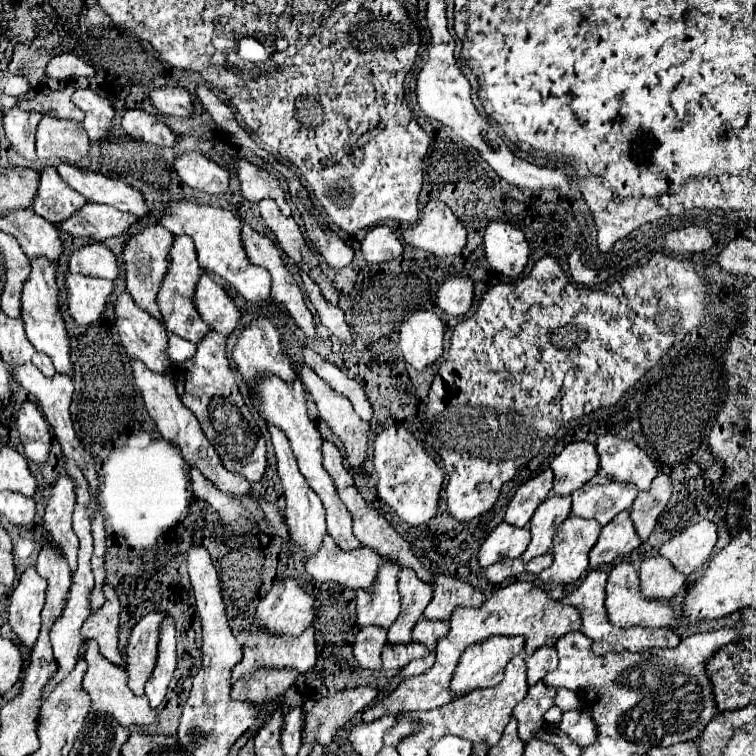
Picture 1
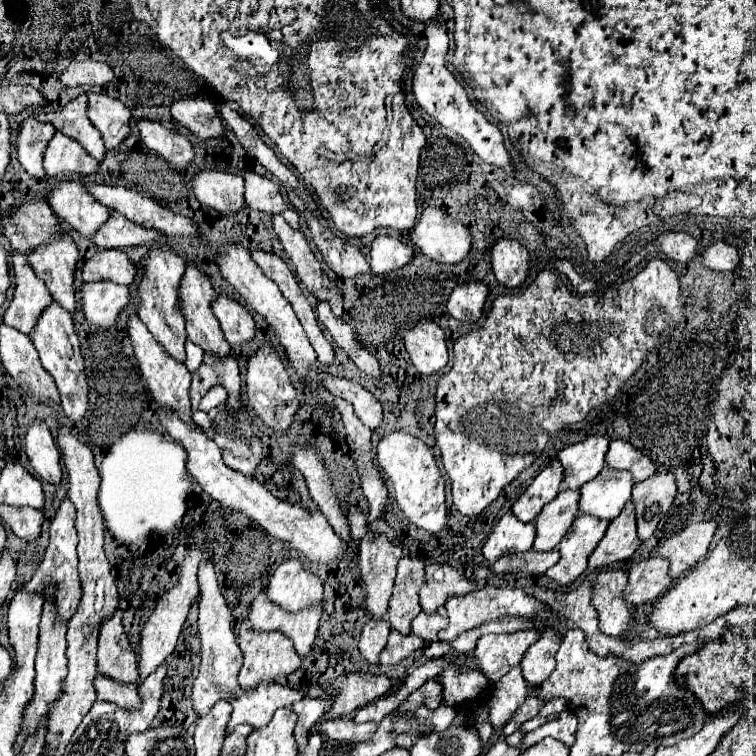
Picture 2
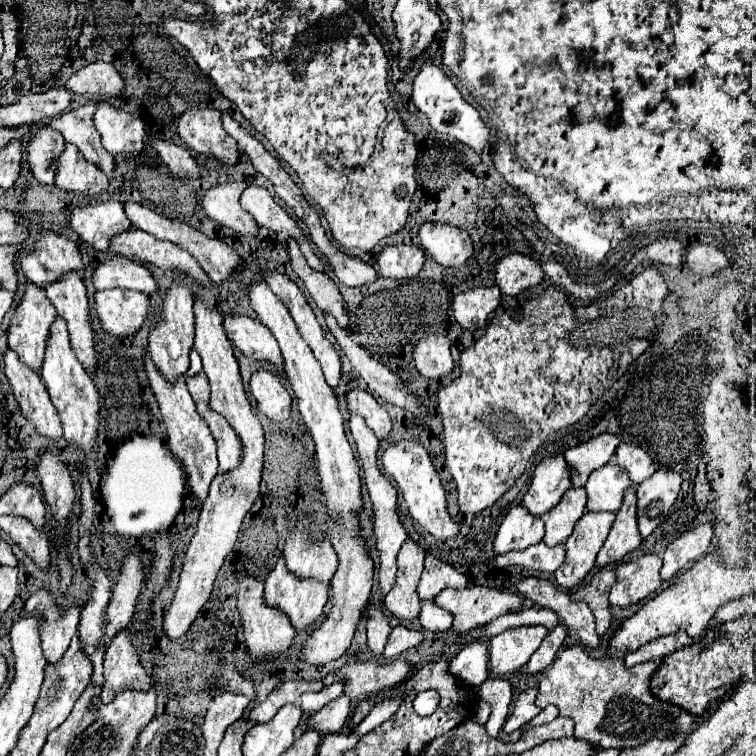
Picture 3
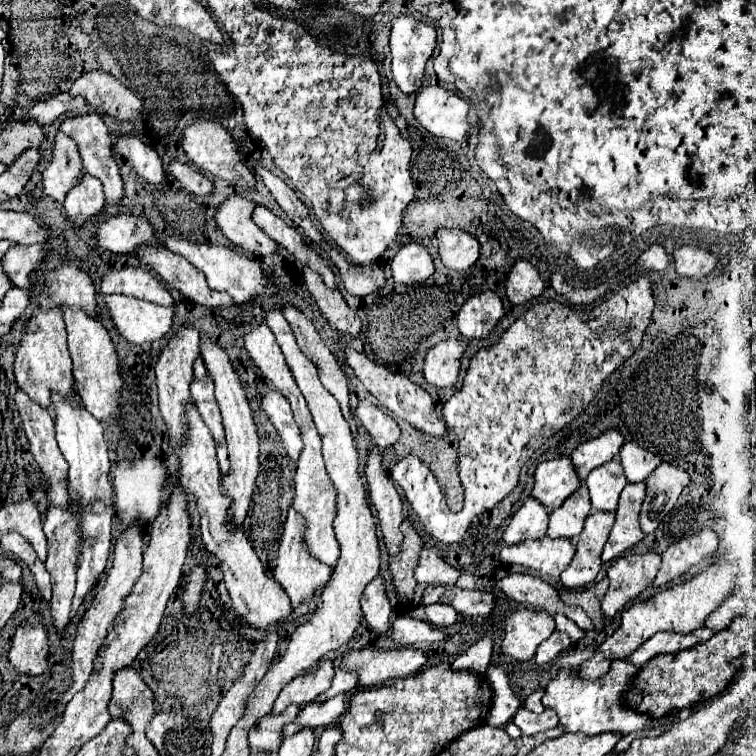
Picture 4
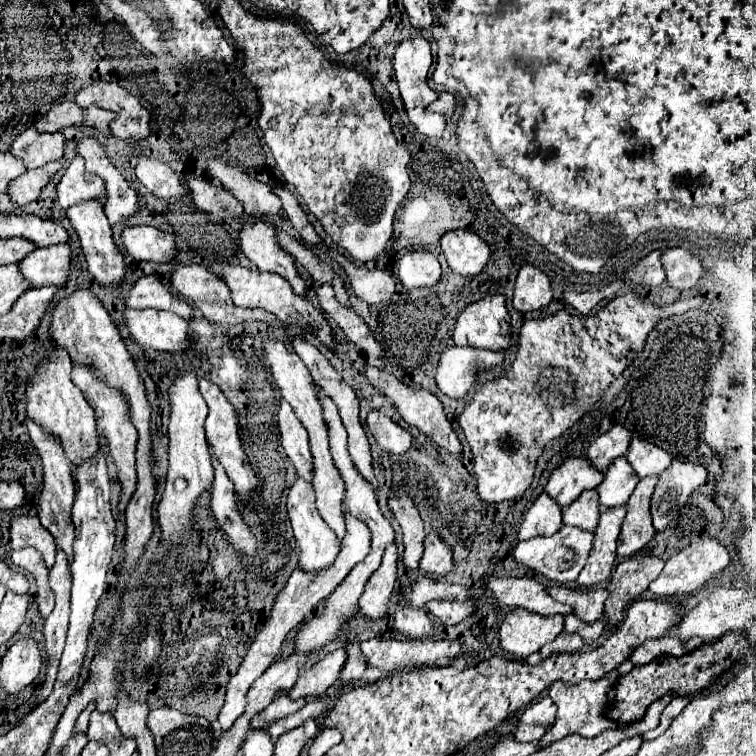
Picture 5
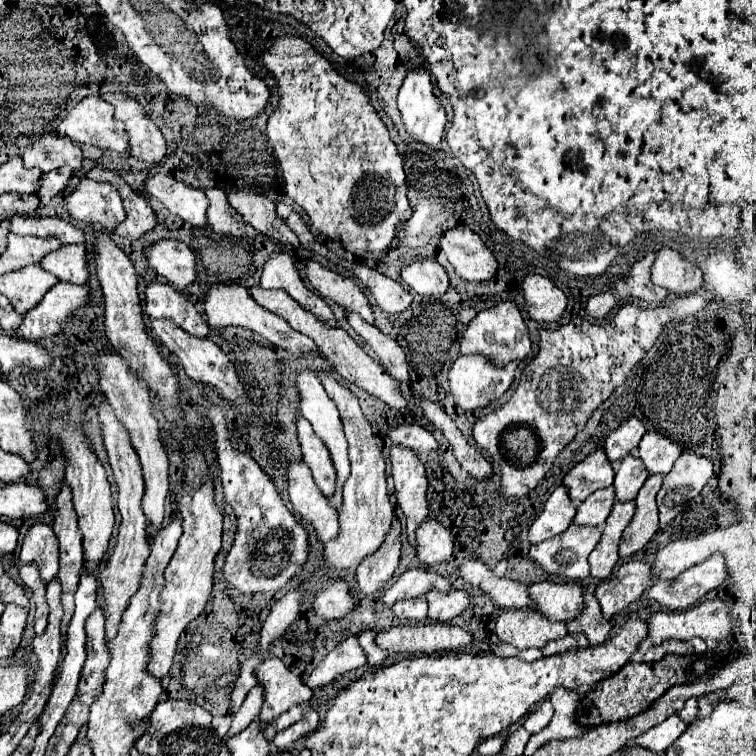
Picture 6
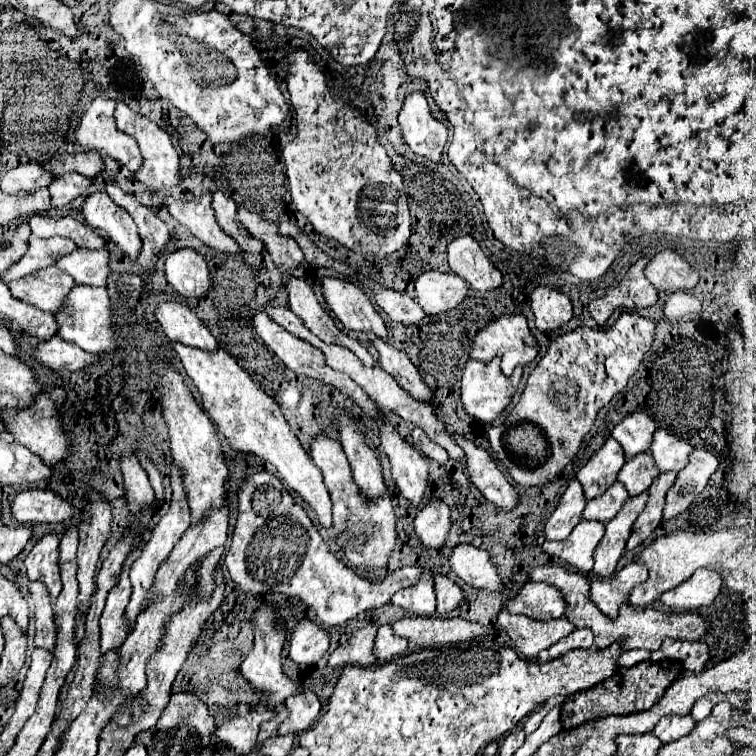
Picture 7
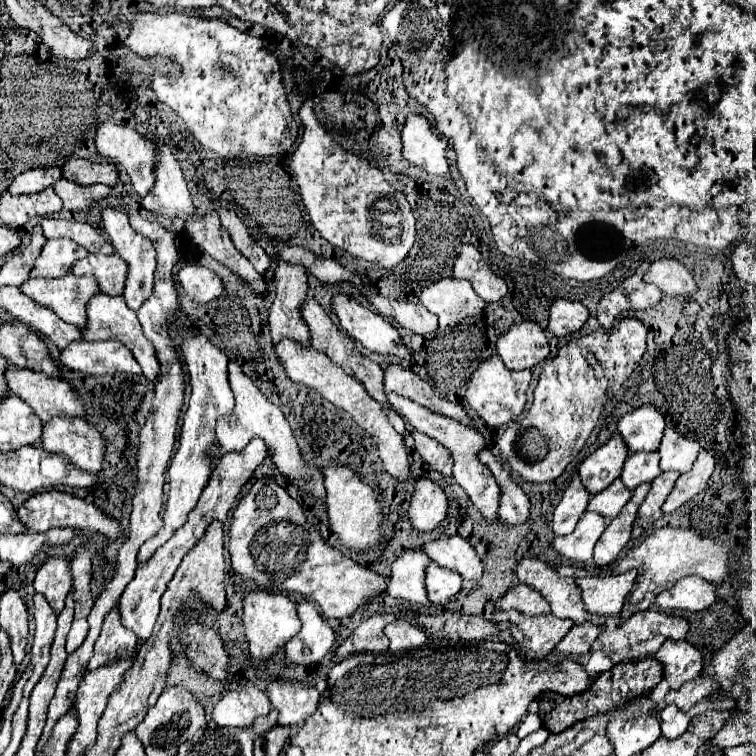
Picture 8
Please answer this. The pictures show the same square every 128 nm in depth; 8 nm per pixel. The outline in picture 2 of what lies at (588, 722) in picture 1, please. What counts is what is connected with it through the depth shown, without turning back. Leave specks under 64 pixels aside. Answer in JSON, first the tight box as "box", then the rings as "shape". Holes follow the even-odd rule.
{"box":[521,710,578,750],"shape":[[[564,710],[564,712],[558,714],[554,720],[542,724],[542,726],[536,728],[534,732],[526,733],[521,749],[526,750],[531,746],[534,746],[536,742],[544,740],[546,736],[552,736],[552,738],[564,742],[566,746],[570,746],[572,740],[574,740],[574,734],[576,734],[576,724],[578,724],[576,716],[574,716],[570,710]]]}

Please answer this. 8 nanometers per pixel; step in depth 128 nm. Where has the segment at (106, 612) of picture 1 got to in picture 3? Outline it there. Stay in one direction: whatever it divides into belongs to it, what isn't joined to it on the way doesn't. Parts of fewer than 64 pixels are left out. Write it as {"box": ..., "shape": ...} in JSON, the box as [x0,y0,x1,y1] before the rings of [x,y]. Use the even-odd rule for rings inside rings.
{"box":[102,632,150,704],"shape":[[[120,632],[104,654],[104,692],[102,702],[108,704],[124,690],[150,690],[150,676],[138,662],[136,650],[126,632]]]}

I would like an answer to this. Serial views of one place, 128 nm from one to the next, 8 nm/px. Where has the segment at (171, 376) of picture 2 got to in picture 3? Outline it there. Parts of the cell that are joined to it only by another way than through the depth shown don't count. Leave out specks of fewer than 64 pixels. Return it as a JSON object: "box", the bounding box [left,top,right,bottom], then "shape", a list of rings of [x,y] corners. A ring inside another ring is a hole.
{"box":[146,356,218,504],"shape":[[[146,356],[146,374],[150,380],[150,386],[156,394],[156,400],[160,404],[160,412],[168,430],[168,446],[170,452],[180,460],[184,472],[188,474],[188,482],[192,486],[192,492],[196,494],[196,498],[200,500],[200,504],[204,504],[208,490],[210,490],[210,482],[212,478],[218,474],[218,460],[216,460],[216,442],[210,434],[208,424],[200,418],[200,414],[196,412],[196,404],[186,388],[184,376],[180,376],[180,380],[176,380],[174,384],[168,384],[160,372],[156,372],[156,366],[152,364],[152,358]]]}

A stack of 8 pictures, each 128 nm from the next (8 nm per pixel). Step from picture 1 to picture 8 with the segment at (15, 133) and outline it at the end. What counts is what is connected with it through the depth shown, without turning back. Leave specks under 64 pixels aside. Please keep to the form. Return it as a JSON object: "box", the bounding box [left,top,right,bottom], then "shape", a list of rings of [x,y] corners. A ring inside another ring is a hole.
{"box":[102,208,156,310],"shape":[[[106,208],[102,210],[102,222],[104,222],[104,230],[108,232],[110,236],[110,244],[114,246],[116,254],[128,262],[130,266],[130,274],[128,274],[128,288],[124,292],[124,300],[128,304],[128,308],[132,310],[138,310],[152,294],[152,286],[154,286],[154,270],[156,270],[156,250],[154,250],[154,244],[140,236],[138,232],[132,230],[130,222],[128,222],[128,216],[124,212],[118,212],[114,208]]]}

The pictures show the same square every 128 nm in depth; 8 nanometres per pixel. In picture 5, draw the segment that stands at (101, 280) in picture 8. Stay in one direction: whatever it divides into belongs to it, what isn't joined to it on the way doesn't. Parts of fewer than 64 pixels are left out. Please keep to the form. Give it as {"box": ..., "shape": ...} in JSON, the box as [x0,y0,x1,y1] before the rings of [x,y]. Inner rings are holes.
{"box":[18,244,72,286],"shape":[[[60,244],[36,248],[36,252],[32,252],[32,256],[26,256],[18,266],[32,286],[44,284],[62,286],[70,278],[70,262],[72,262],[70,244]]]}

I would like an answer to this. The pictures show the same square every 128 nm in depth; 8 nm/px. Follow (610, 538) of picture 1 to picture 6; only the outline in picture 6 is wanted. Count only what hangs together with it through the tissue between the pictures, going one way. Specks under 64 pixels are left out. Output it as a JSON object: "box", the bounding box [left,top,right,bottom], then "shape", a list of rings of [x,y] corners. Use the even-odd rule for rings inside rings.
{"box":[620,474,662,558],"shape":[[[654,474],[646,480],[644,488],[640,490],[640,494],[636,498],[636,514],[622,536],[622,544],[620,544],[622,558],[642,550],[650,542],[650,538],[656,534],[656,530],[658,530],[656,494],[658,494],[660,486],[662,486],[662,476]]]}

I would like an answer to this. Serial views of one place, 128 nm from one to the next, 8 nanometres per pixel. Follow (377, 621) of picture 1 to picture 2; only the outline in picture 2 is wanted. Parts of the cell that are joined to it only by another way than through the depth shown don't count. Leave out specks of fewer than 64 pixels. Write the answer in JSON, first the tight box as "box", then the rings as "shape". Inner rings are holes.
{"box":[360,534,402,618],"shape":[[[366,534],[364,540],[360,542],[360,574],[364,580],[364,590],[366,590],[366,608],[374,618],[384,618],[388,612],[388,600],[392,596],[392,586],[394,586],[394,576],[396,576],[396,564],[402,556],[402,542],[400,540],[390,540],[386,534]]]}

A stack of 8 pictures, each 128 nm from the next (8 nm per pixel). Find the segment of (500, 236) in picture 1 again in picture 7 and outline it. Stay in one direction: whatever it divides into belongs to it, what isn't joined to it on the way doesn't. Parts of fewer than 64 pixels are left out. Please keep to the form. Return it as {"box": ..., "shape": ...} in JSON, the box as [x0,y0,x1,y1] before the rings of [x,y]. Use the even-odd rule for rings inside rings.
{"box":[530,286,574,332],"shape":[[[538,286],[530,294],[530,300],[532,300],[534,316],[536,316],[536,326],[542,332],[558,330],[562,324],[566,324],[574,316],[570,298],[558,290]]]}

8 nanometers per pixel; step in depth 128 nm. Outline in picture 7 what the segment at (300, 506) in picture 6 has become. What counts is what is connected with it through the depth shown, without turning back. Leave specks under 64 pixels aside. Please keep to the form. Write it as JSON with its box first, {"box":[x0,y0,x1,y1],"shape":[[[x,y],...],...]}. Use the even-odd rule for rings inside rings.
{"box":[174,344,332,528],"shape":[[[174,344],[174,350],[178,352],[186,374],[198,388],[202,396],[202,408],[212,418],[212,422],[220,428],[220,434],[228,440],[228,444],[234,450],[250,452],[254,456],[264,458],[270,462],[280,478],[288,484],[290,490],[294,490],[306,504],[310,504],[316,510],[318,522],[324,528],[332,528],[332,508],[328,490],[324,486],[324,478],[320,468],[312,462],[310,454],[302,448],[296,434],[290,430],[282,410],[274,402],[272,396],[268,396],[250,376],[244,372],[238,362],[226,352],[200,352],[198,348],[184,348],[182,344]]]}

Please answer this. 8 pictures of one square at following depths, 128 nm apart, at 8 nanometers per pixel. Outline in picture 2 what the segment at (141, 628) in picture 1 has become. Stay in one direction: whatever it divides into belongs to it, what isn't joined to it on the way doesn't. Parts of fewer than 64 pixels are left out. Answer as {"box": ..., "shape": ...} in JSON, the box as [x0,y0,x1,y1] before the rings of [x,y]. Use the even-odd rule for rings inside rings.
{"box":[140,548,212,680],"shape":[[[190,548],[186,558],[184,558],[184,564],[182,564],[182,574],[180,574],[180,580],[178,584],[166,592],[156,610],[152,612],[152,616],[148,618],[148,622],[144,624],[142,628],[142,640],[140,640],[140,680],[146,678],[156,666],[160,666],[176,648],[176,642],[178,642],[178,636],[182,632],[182,626],[188,618],[188,612],[190,612],[190,606],[196,602],[198,594],[200,594],[200,586],[198,586],[198,566],[200,562],[210,562],[212,560],[212,552],[206,548]]]}

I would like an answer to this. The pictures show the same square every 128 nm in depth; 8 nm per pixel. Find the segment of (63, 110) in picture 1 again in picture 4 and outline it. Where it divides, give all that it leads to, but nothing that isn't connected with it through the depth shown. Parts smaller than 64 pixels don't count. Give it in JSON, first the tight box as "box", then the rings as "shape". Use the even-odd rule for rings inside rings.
{"box":[62,114,124,206],"shape":[[[88,114],[84,118],[68,118],[68,120],[62,122],[62,132],[78,144],[80,156],[84,160],[84,172],[102,182],[104,196],[106,196],[106,206],[118,204],[124,198],[124,184],[122,184],[120,172],[118,172],[118,164],[112,156],[112,140],[110,140],[110,134],[108,134],[108,128],[106,128],[102,116]]]}

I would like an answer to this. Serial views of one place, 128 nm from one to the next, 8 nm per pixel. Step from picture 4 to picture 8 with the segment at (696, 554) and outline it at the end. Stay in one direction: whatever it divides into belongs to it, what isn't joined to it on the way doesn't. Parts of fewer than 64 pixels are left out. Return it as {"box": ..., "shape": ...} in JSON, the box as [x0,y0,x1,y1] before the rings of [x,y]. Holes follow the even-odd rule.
{"box":[656,576,714,612],"shape":[[[696,576],[680,578],[672,588],[660,592],[656,596],[656,604],[660,608],[670,610],[686,610],[686,612],[702,612],[710,604],[714,604],[714,584],[700,580]]]}

